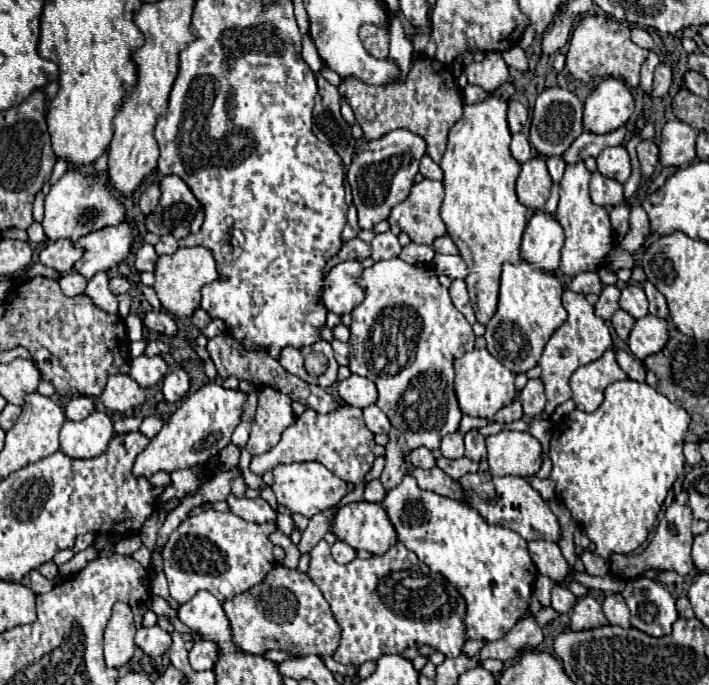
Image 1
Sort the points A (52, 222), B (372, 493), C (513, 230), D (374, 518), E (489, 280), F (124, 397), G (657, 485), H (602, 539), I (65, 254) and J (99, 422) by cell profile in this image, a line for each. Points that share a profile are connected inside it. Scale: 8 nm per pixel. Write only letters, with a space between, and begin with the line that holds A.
A
B
C E
D
F
G H
I
J

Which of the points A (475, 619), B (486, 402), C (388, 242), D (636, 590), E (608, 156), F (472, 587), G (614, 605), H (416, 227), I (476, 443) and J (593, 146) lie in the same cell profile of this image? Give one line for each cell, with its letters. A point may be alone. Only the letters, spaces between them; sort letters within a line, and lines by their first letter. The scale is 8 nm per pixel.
A F
B
C
D
E
G
H
I
J

